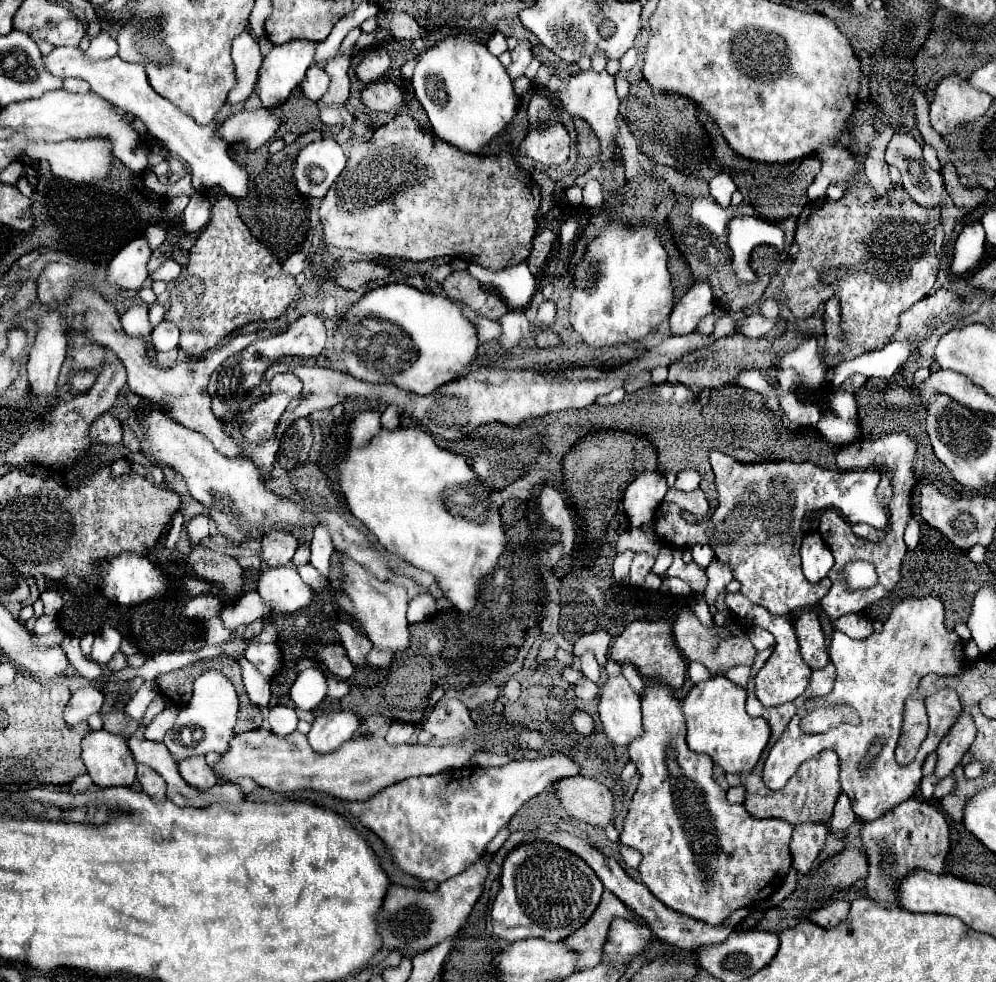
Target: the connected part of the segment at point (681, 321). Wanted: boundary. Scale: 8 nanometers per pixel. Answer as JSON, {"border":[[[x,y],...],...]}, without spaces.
{"border":[[[696,282],[674,306],[668,322],[670,334],[690,334],[694,332],[698,320],[714,310],[712,290],[706,282]]]}

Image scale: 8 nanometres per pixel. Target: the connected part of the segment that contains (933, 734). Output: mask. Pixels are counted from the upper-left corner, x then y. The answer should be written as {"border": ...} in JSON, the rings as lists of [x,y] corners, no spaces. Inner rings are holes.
{"border":[[[922,598],[922,604],[910,604],[906,612],[894,612],[894,616],[884,622],[882,632],[874,632],[864,640],[854,640],[840,630],[832,632],[828,652],[832,664],[836,666],[834,690],[824,698],[806,700],[804,706],[796,710],[794,718],[790,720],[778,742],[772,746],[762,774],[764,784],[770,790],[780,790],[806,760],[820,756],[820,752],[824,750],[834,750],[838,754],[840,790],[850,798],[852,810],[862,822],[878,820],[920,790],[922,764],[926,756],[938,748],[940,740],[950,732],[962,712],[958,694],[950,688],[938,690],[936,694],[928,696],[928,736],[922,742],[912,764],[900,766],[896,762],[894,748],[902,730],[904,704],[914,692],[918,692],[920,680],[926,674],[950,676],[960,674],[962,670],[962,640],[954,632],[946,632],[946,628],[938,624],[938,604],[940,602],[936,598]],[[838,702],[846,702],[858,712],[860,722],[856,726],[842,724],[826,734],[802,734],[800,720],[812,706],[826,706]]]}

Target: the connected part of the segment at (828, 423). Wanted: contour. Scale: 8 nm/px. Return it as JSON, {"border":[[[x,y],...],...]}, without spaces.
{"border":[[[826,410],[820,418],[820,422],[816,424],[816,428],[820,430],[820,434],[826,438],[826,442],[830,446],[848,446],[852,442],[858,440],[860,436],[860,426],[858,420],[844,420],[838,414]]]}

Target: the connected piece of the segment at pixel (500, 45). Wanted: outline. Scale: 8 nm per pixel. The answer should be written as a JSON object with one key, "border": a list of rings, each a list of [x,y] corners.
{"border":[[[496,32],[492,34],[492,38],[488,40],[488,50],[494,54],[494,56],[500,56],[502,52],[508,50],[508,42],[506,42],[506,36],[502,32]]]}

